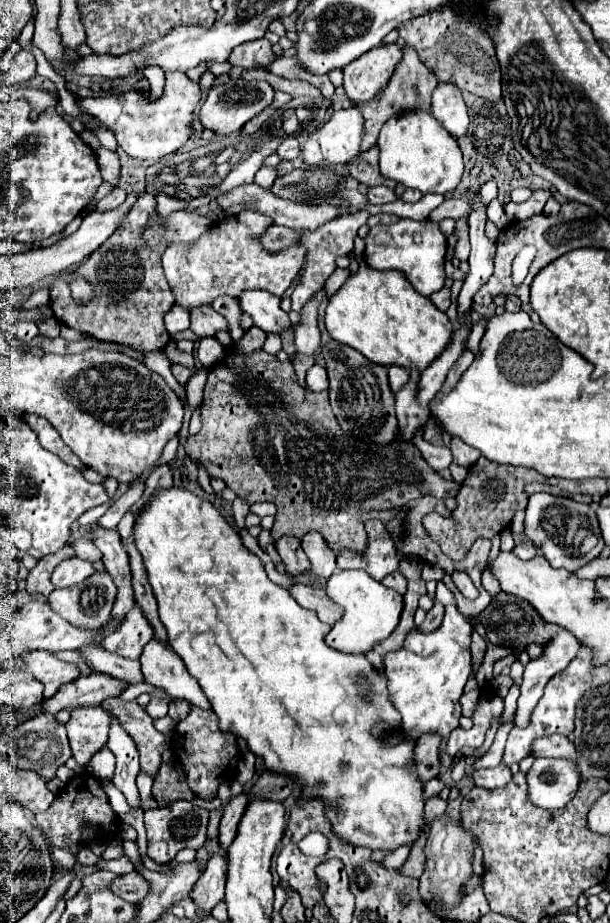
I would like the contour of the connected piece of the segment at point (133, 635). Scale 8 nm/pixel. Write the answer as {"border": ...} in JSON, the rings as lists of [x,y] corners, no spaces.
{"border":[[[136,604],[124,618],[122,626],[110,634],[104,642],[106,650],[116,652],[126,658],[140,658],[144,646],[154,638],[154,628],[148,618],[142,614],[142,608]]]}

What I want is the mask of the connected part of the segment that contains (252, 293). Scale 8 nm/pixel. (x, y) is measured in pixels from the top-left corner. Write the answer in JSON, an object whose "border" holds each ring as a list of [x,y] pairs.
{"border":[[[246,290],[240,296],[242,310],[246,310],[254,324],[266,334],[280,334],[290,328],[288,314],[280,308],[280,298],[262,290]]]}

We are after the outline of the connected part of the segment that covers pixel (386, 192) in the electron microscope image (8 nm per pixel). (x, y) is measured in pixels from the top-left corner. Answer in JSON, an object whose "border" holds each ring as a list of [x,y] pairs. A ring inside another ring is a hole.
{"border":[[[374,186],[374,188],[368,188],[366,200],[368,200],[368,204],[386,204],[386,202],[394,202],[396,196],[386,186]]]}

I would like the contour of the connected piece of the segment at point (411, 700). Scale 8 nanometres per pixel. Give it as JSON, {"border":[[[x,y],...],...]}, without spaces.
{"border":[[[438,582],[436,600],[440,600],[446,608],[442,626],[426,634],[414,628],[406,634],[400,650],[384,654],[388,690],[396,710],[402,714],[404,740],[418,740],[422,734],[440,734],[442,738],[448,738],[450,732],[458,728],[458,720],[462,716],[460,696],[472,676],[472,624],[458,612],[452,592],[446,590],[442,582]]]}

